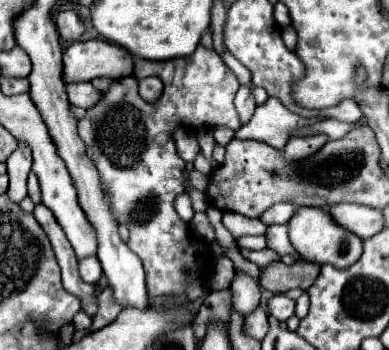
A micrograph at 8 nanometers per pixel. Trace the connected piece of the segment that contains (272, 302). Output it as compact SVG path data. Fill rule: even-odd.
M273 295L267 301L267 311L273 315L277 321L287 321L295 313L295 301L287 299L285 295Z

